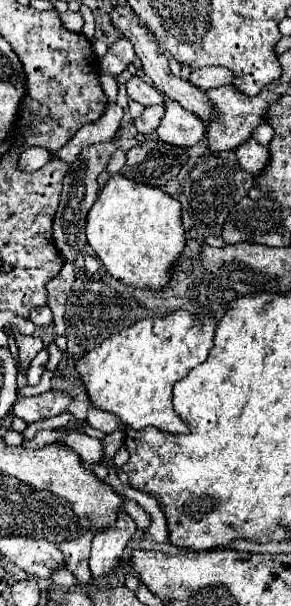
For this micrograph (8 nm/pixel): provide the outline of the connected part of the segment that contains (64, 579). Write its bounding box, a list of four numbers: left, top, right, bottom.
[51,567,75,587]

